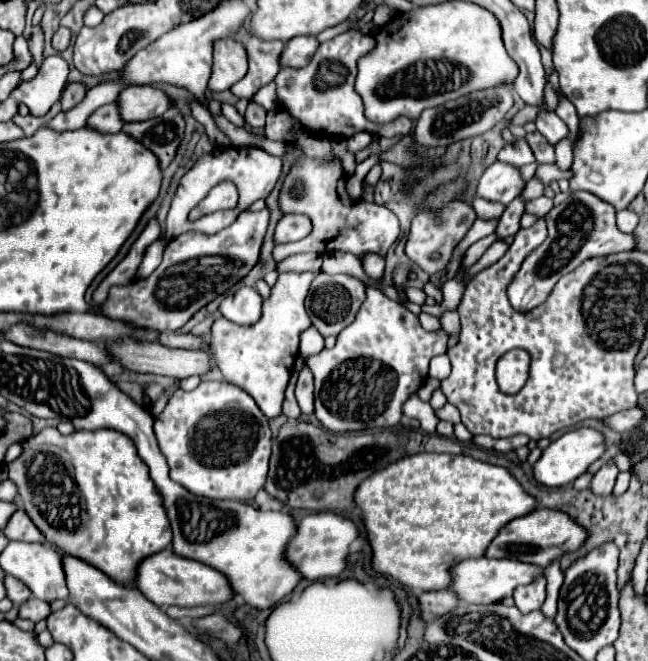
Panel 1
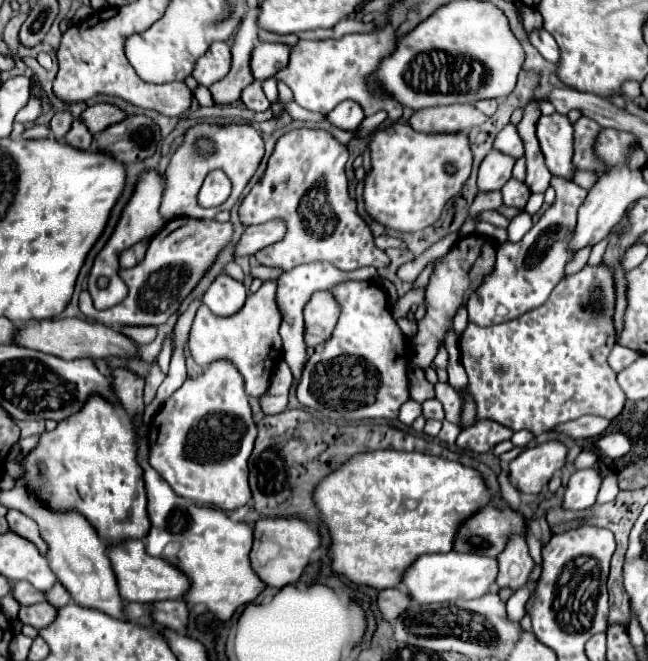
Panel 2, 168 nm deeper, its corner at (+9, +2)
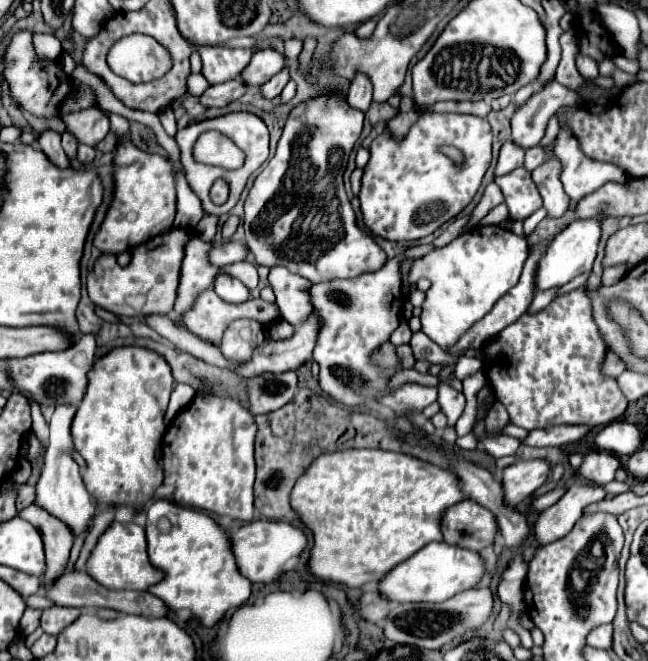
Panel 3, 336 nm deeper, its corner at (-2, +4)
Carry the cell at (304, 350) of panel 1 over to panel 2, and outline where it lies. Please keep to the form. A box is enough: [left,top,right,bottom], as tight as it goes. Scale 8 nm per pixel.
[276,264,378,378]

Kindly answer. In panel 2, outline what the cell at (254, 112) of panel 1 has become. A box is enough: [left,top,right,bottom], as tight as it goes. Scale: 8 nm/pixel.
[242,80,270,112]

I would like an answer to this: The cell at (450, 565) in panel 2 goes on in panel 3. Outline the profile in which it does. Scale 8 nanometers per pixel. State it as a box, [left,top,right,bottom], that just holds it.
[379,542,485,602]

